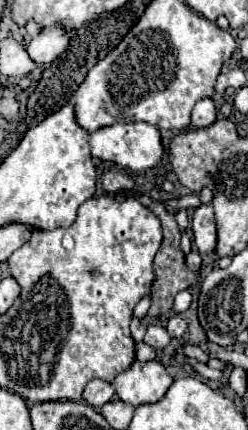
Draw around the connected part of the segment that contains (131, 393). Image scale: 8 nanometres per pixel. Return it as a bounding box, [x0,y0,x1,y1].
[114,361,172,407]

